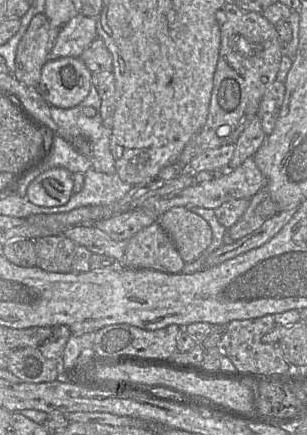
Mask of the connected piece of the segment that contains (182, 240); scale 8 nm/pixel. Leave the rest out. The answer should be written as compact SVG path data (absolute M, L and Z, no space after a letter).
M173 207L156 219L173 241L185 263L197 260L212 241L205 219L185 207Z

